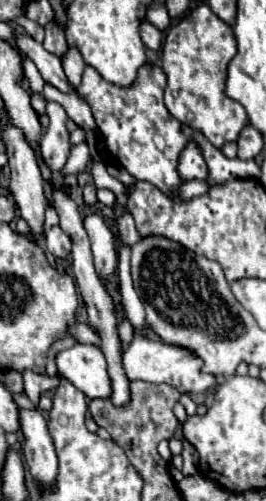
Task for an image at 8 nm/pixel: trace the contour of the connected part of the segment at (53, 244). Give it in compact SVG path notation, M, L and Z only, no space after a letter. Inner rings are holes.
M53 226L45 234L45 246L55 258L67 258L71 254L71 240L65 232L61 232L59 226Z

